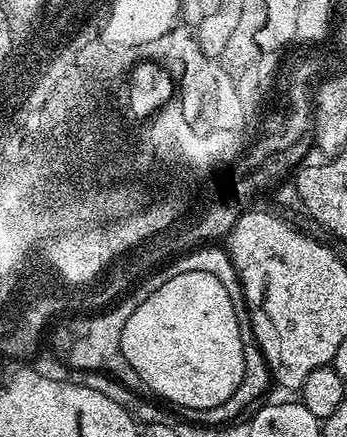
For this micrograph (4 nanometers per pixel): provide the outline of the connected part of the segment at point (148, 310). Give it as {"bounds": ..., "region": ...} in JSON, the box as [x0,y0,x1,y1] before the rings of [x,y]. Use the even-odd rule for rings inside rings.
{"bounds":[121,272,245,410],"region":[[[190,272],[177,274],[169,278],[153,294],[129,314],[129,322],[125,322],[125,330],[121,330],[121,354],[129,362],[132,370],[143,380],[146,391],[154,394],[160,401],[168,400],[179,408],[188,410],[205,410],[213,406],[221,406],[237,386],[241,386],[241,378],[245,372],[245,354],[243,341],[245,333],[239,329],[239,316],[235,313],[236,301],[213,278],[213,274]]]}

